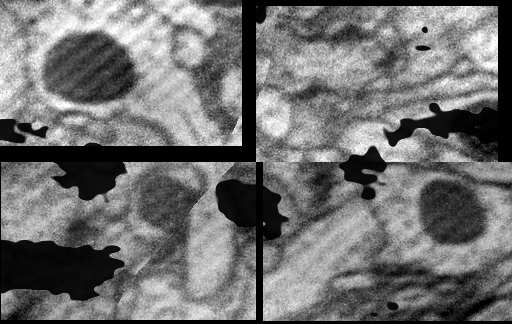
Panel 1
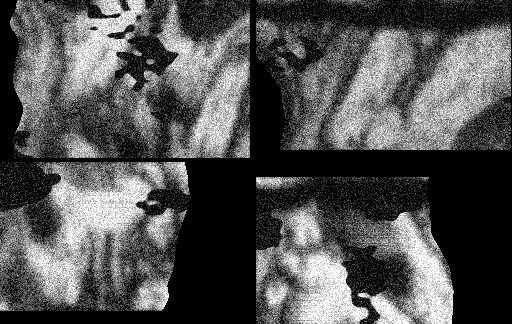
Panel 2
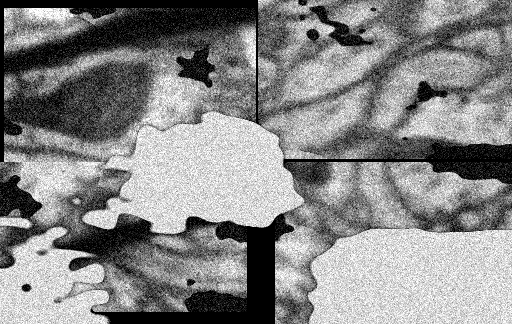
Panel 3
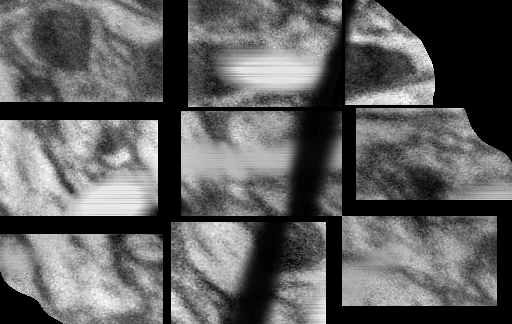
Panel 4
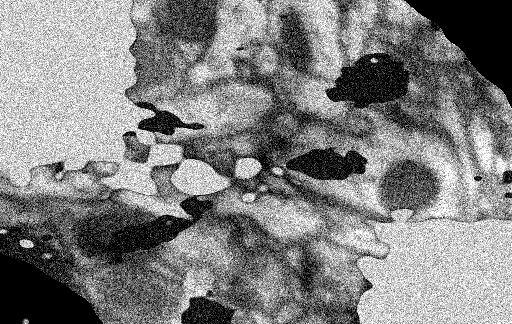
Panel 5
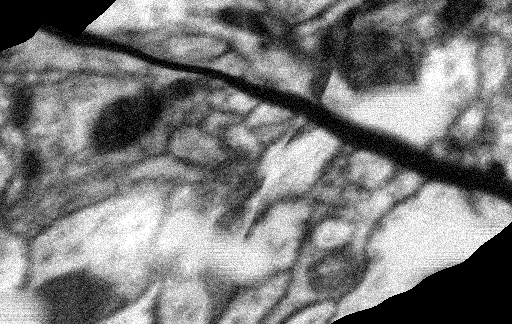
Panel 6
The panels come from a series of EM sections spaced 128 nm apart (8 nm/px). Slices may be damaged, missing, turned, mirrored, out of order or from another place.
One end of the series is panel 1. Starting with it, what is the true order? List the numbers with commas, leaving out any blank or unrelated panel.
1, 5, 2, 4, 6, 3

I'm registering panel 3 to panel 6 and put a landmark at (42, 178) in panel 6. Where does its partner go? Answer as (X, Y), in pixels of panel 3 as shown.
(191, 95)

